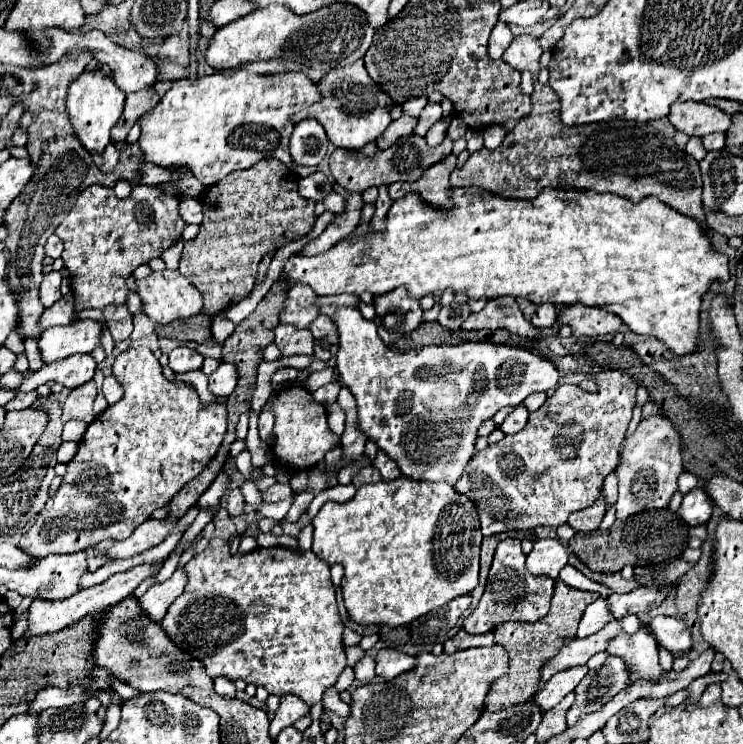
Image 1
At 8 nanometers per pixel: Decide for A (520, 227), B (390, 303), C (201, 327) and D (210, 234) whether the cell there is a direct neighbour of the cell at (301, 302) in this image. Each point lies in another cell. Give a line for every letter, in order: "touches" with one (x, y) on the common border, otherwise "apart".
A: touches (307, 286)
B: apart
C: apart
D: apart

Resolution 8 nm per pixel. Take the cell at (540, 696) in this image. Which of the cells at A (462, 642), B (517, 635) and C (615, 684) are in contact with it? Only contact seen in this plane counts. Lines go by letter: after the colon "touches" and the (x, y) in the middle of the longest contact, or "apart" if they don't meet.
A: apart
B: touches (535, 691)
C: touches (580, 680)

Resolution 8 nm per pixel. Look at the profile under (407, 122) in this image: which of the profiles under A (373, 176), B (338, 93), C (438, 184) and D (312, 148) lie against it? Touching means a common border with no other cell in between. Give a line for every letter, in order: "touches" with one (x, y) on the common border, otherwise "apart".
A: touches (395, 141)
B: touches (383, 131)
C: apart
D: apart

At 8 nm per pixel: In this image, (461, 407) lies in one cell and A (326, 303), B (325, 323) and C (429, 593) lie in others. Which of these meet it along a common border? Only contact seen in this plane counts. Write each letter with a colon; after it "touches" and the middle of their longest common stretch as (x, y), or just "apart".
A: touches (342, 306)
B: touches (336, 329)
C: touches (427, 480)

